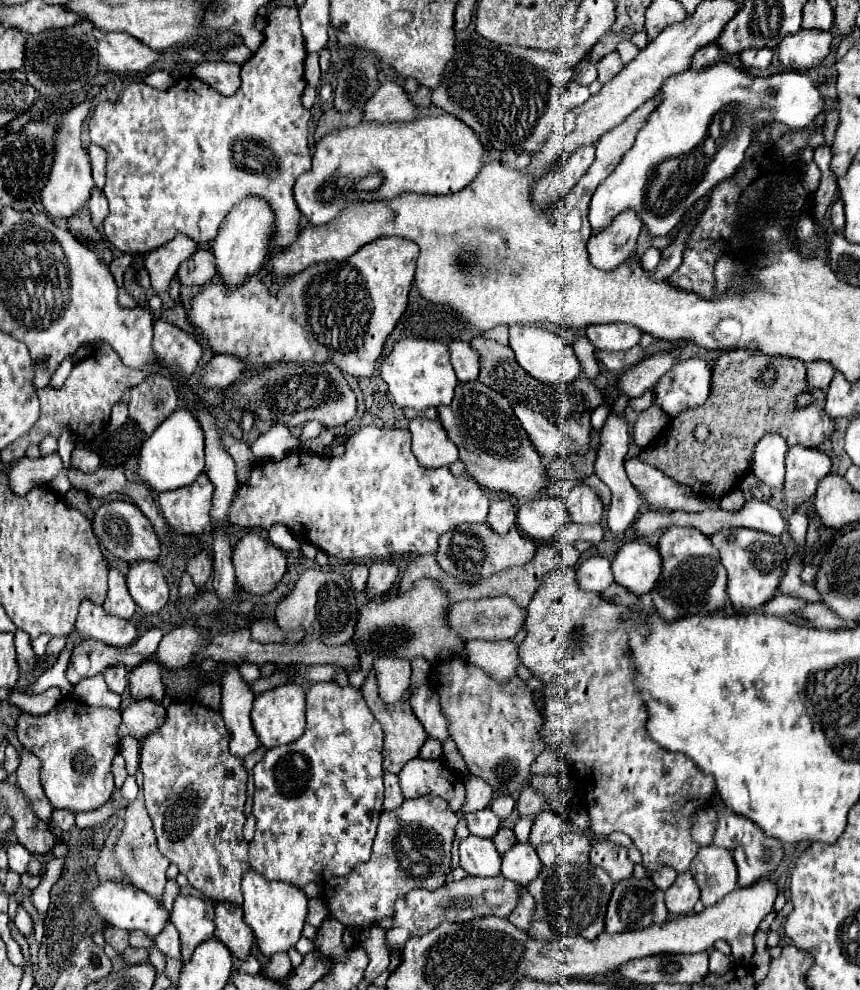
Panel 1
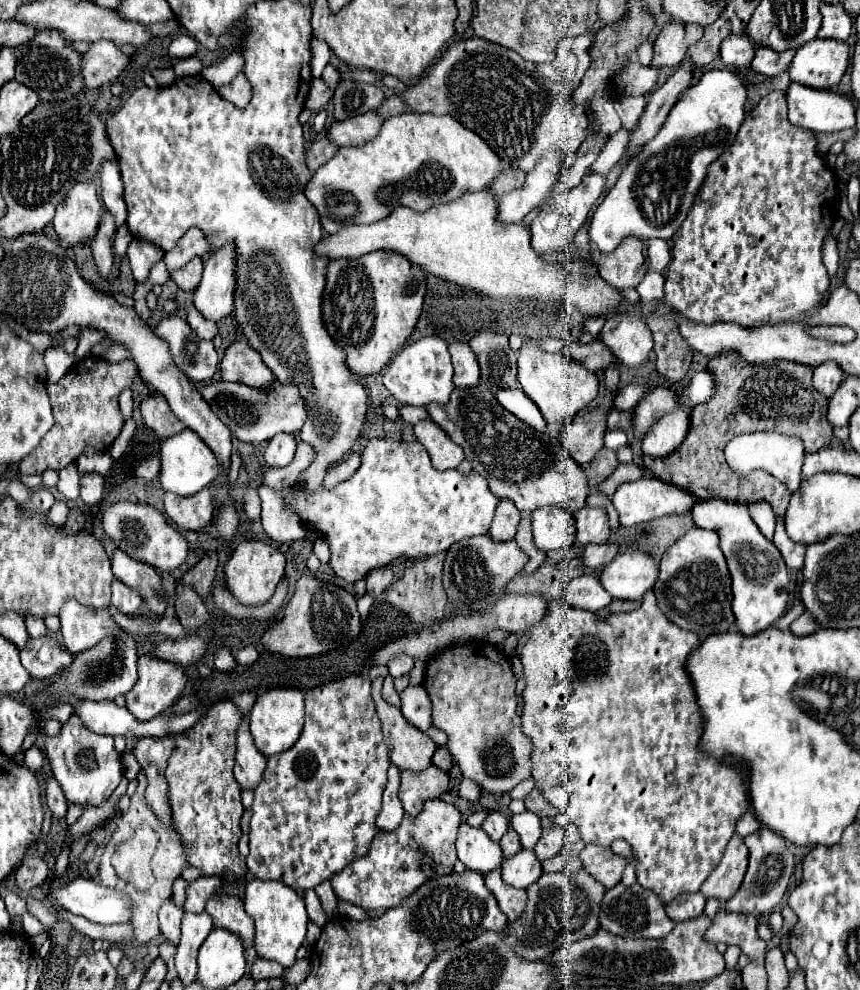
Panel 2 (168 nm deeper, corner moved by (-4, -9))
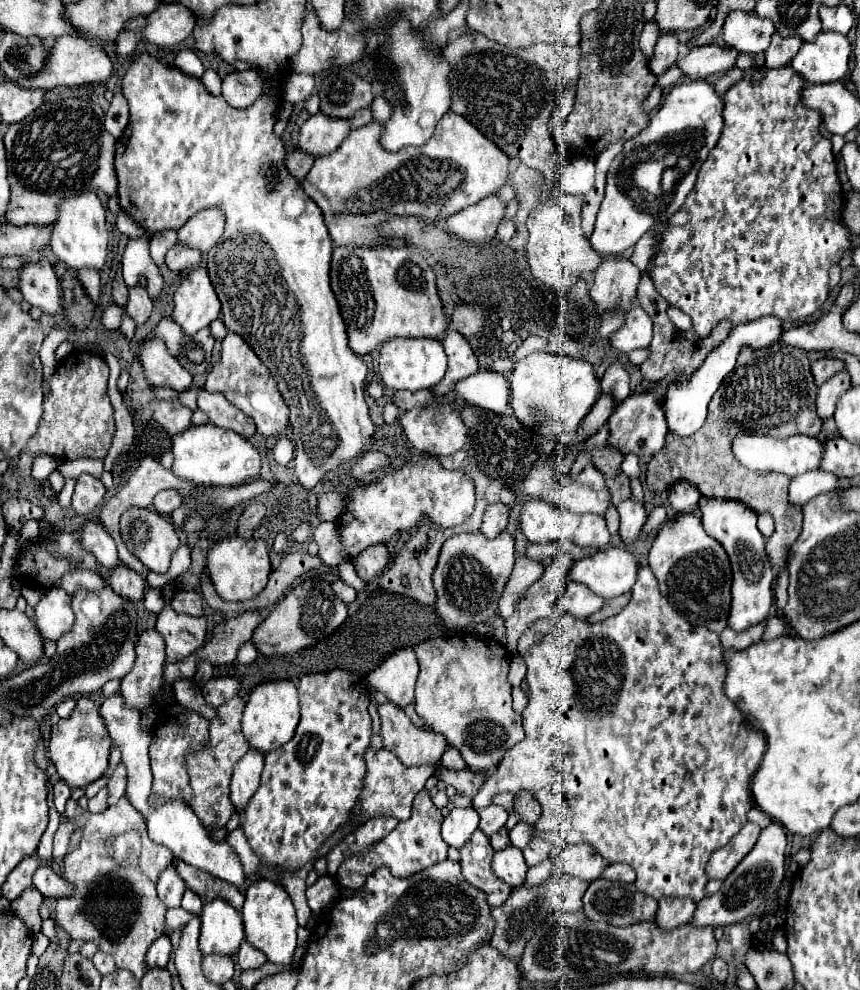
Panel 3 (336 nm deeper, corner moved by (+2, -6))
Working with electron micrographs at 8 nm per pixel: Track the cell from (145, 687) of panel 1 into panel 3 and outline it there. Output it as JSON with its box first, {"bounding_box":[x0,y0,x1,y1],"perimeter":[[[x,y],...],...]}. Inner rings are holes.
{"bounding_box":[120,630,164,710],"perimeter":[[[146,630],[136,642],[134,668],[122,678],[120,692],[130,708],[144,710],[152,704],[154,696],[162,688],[164,670],[164,640],[156,630]]]}

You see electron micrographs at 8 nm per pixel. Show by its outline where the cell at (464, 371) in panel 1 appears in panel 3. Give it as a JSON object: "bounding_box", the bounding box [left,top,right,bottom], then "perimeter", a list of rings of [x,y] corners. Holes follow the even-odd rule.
{"bounding_box":[430,330,478,396],"perimeter":[[[450,330],[442,340],[442,346],[448,356],[448,368],[446,368],[444,380],[440,380],[430,390],[434,396],[446,396],[446,392],[452,390],[454,382],[478,372],[478,360],[462,334],[458,334],[456,330]]]}

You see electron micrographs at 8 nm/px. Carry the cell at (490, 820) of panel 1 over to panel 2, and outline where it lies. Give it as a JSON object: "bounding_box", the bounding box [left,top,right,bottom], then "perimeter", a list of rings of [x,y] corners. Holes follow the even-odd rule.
{"bounding_box":[482,811,508,841],"perimeter":[[[490,811],[482,823],[482,829],[492,841],[500,841],[502,835],[508,831],[508,819],[498,811]]]}

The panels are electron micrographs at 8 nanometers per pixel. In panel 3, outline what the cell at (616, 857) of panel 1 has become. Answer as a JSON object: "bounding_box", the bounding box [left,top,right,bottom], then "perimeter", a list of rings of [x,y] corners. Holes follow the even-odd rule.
{"bounding_box":[560,844,608,882],"perimeter":[[[566,844],[560,852],[562,872],[592,882],[608,866],[608,862],[590,844]]]}

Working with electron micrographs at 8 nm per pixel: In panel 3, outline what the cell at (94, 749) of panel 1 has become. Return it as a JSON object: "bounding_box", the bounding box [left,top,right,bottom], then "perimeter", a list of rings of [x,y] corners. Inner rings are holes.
{"bounding_box":[48,696,112,788],"perimeter":[[[80,696],[74,712],[68,718],[62,718],[56,726],[52,726],[48,754],[50,754],[52,764],[58,770],[60,778],[70,788],[86,788],[90,782],[98,780],[106,772],[110,744],[112,742],[110,742],[110,736],[106,732],[106,726],[102,724],[98,704],[88,696]]]}

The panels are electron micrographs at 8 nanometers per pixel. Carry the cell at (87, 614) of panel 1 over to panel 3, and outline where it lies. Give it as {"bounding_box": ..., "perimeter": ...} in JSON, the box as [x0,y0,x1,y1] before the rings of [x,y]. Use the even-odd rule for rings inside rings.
{"bounding_box":[34,588,74,640],"perimeter":[[[44,588],[40,602],[34,608],[36,626],[46,640],[58,640],[74,624],[72,596],[62,588]]]}

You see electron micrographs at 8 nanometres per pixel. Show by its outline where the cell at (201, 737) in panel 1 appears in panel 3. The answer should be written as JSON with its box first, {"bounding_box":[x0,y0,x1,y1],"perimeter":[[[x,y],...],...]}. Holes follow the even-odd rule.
{"bounding_box":[186,696,250,828],"perimeter":[[[240,696],[222,704],[218,708],[216,718],[210,722],[210,746],[204,750],[192,752],[186,760],[190,782],[194,788],[194,798],[190,800],[188,806],[202,820],[206,828],[226,826],[226,822],[234,814],[234,806],[230,802],[230,776],[232,776],[234,764],[250,750],[250,744],[240,730],[242,712],[244,712],[244,700]]]}

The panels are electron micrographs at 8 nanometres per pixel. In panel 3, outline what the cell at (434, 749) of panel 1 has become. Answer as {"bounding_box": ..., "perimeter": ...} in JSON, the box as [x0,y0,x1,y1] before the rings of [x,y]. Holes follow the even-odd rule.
{"bounding_box":[440,746,466,770],"perimeter":[[[452,746],[444,752],[444,756],[442,756],[440,764],[442,764],[442,766],[446,766],[446,768],[450,768],[450,770],[464,770],[464,768],[466,768],[466,762],[462,760],[460,752],[458,752],[456,748],[452,748]]]}

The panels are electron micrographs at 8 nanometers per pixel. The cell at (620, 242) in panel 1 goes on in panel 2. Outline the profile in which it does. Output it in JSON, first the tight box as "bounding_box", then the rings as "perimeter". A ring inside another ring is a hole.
{"bounding_box":[596,235,644,291],"perimeter":[[[634,235],[624,239],[624,243],[620,243],[620,247],[612,251],[612,255],[602,253],[596,257],[596,269],[600,277],[620,291],[636,287],[644,279],[642,263],[644,263],[644,243]]]}

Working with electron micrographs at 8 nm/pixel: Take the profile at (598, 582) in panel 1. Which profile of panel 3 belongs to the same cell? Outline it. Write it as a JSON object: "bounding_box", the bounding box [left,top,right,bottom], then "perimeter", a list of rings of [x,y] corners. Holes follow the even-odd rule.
{"bounding_box":[560,580,604,620],"perimeter":[[[568,580],[566,592],[560,600],[560,606],[566,614],[570,614],[574,618],[582,618],[582,620],[586,620],[588,616],[598,612],[602,608],[602,604],[604,604],[604,598],[596,596],[590,588],[586,588],[574,580]]]}

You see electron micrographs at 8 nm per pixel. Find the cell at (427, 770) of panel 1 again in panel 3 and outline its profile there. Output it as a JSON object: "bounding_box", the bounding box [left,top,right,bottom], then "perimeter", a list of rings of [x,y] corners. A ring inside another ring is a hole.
{"bounding_box":[346,748,436,824],"perimeter":[[[368,748],[364,754],[364,760],[366,760],[366,768],[368,768],[366,776],[364,776],[364,788],[362,788],[346,824],[352,822],[352,816],[356,816],[358,824],[362,824],[370,818],[376,818],[376,816],[394,816],[398,820],[410,818],[412,800],[424,788],[426,780],[434,774],[436,766],[418,766],[418,768],[416,766],[404,766],[394,756],[394,752],[390,752],[386,748],[380,748],[380,750]]]}

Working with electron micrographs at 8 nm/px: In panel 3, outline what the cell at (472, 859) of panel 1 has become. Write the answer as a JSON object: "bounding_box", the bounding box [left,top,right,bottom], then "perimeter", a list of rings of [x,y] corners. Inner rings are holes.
{"bounding_box":[442,806,478,848],"perimeter":[[[452,806],[442,822],[442,838],[446,840],[448,846],[462,848],[476,828],[478,828],[478,812],[472,806],[470,808]]]}

